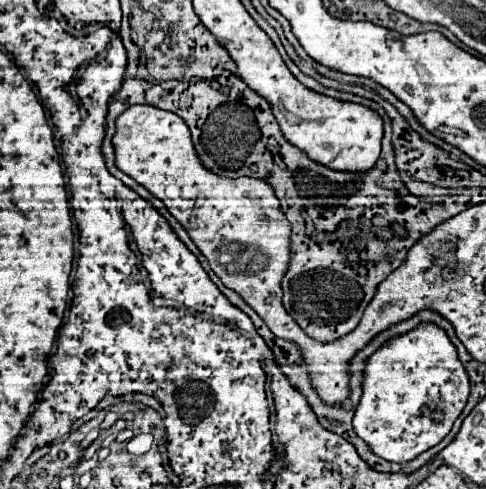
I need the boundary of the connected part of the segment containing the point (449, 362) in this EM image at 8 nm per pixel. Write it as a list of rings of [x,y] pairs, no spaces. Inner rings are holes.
[[[420,325],[392,339],[368,359],[362,389],[364,393],[354,415],[356,435],[364,439],[380,459],[406,463],[448,435],[468,401],[470,381],[446,333],[436,325]],[[424,407],[444,411],[444,425],[436,425],[428,415],[422,415],[420,411]]]

